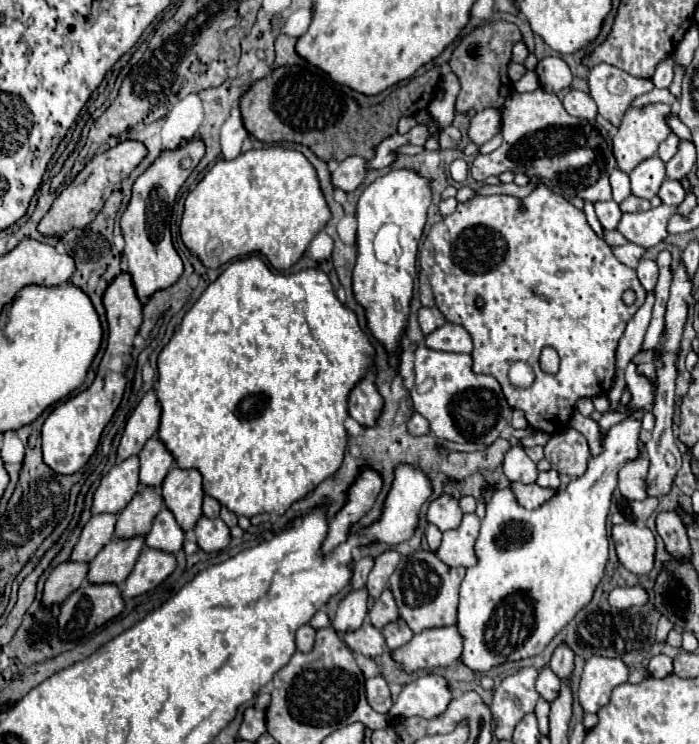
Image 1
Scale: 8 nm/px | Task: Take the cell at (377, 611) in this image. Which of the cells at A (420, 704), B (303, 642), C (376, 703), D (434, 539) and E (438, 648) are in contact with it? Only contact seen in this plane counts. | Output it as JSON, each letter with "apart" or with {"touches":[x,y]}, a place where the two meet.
{"A":"apart","B":"apart","C":"apart","D":"apart","E":"apart"}

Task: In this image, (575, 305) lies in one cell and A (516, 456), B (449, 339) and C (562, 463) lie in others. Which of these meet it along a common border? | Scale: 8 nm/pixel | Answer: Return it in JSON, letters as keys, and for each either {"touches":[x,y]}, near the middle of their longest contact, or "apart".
{"A":"apart","B":{"touches":[465,330]},"C":{"touches":[561,431]}}

